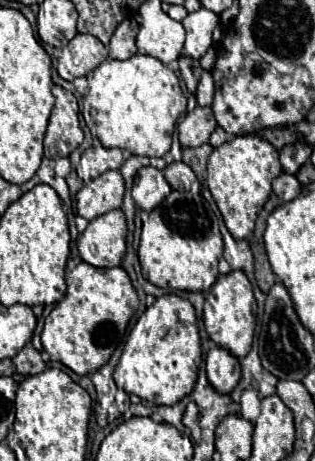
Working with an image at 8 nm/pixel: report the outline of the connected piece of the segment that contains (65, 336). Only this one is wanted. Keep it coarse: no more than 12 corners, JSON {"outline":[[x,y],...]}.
{"outline":[[79,262],[43,350],[79,376],[111,358],[139,298],[121,266]]}

